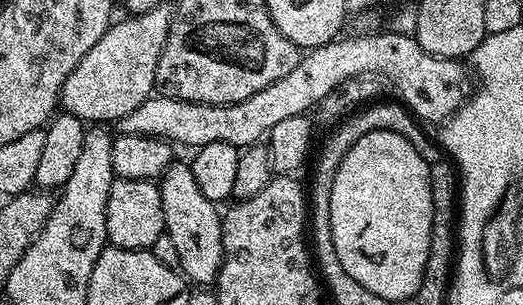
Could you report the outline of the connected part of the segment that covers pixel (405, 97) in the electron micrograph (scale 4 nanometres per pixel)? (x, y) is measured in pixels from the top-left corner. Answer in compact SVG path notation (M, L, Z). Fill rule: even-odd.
M395 28L389 29L389 34L360 34L357 38L341 36L335 42L327 42L307 51L301 57L299 64L290 72L286 72L286 76L282 76L282 80L274 80L274 84L262 88L262 92L254 92L254 96L246 100L234 104L198 104L177 98L153 96L147 98L138 108L134 108L134 112L120 119L118 130L122 134L163 138L165 142L175 144L177 147L180 145L199 148L206 144L221 142L237 148L247 148L257 145L272 131L274 124L279 124L281 120L286 120L290 116L307 115L308 109L311 106L319 107L324 99L334 92L334 88L338 88L346 80L360 77L361 74L377 74L386 79L394 87L395 93L396 90L400 93L399 101L407 106L421 123L443 124L464 105L466 99L473 93L474 78L466 66L464 71L464 66L463 61L455 58L439 58L426 52L416 43L413 35L400 34Z

